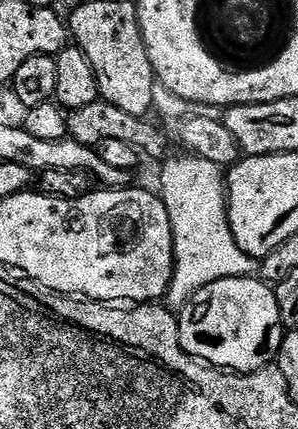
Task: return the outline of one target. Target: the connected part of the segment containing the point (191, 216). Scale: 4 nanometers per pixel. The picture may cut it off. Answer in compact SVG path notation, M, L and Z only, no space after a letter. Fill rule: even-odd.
M196 155L185 156L189 157L174 156L160 166L159 196L165 202L173 227L173 278L169 284L167 301L170 306L177 305L176 307L185 306L204 285L210 285L224 277L251 277L259 269L258 262L239 247L229 226L227 177L222 166Z

